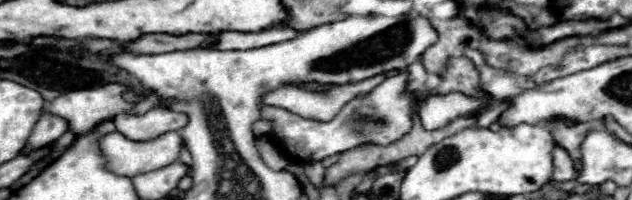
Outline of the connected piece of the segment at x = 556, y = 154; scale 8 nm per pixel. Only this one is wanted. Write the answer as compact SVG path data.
M554 145L552 157L554 157L554 175L552 175L552 179L556 179L556 181L572 179L574 163L572 163L568 151L564 147L560 147L560 145Z

